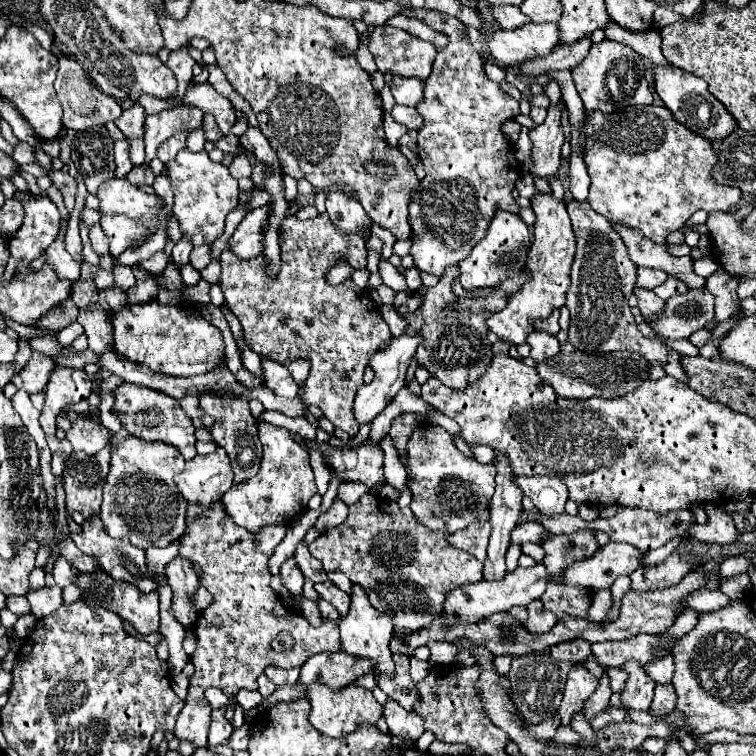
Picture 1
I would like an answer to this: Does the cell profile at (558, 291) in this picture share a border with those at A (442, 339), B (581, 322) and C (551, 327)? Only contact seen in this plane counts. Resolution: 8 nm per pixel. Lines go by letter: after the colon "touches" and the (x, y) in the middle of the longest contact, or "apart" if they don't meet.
A: touches (485, 323)
B: touches (574, 253)
C: touches (542, 317)

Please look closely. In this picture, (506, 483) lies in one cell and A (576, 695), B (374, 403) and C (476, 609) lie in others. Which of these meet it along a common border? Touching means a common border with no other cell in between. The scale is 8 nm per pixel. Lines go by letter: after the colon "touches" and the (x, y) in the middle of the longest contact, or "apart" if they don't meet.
A: apart
B: apart
C: touches (496, 580)

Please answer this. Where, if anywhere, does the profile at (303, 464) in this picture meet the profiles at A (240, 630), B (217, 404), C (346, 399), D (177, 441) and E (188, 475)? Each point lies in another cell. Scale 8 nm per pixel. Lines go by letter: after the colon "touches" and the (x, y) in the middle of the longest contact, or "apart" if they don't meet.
A: touches (245, 527)
B: touches (261, 457)
C: apart
D: apart
E: touches (225, 492)

